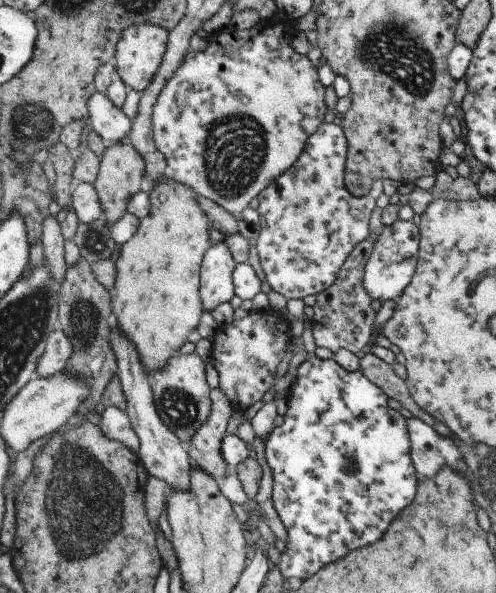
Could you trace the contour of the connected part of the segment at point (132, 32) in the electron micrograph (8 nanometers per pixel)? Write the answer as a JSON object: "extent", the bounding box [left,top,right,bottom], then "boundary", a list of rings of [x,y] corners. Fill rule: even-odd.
{"extent":[113,24,170,92],"boundary":[[[155,24],[132,25],[123,31],[113,63],[130,89],[144,92],[150,86],[162,66],[169,43],[170,32]]]}

